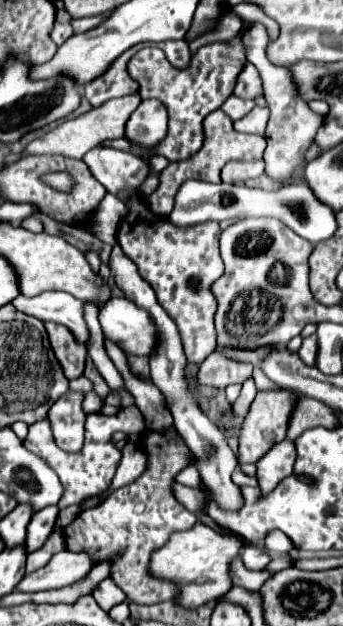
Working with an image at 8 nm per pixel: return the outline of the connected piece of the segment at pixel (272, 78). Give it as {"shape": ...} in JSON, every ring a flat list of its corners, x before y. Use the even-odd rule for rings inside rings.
{"shape":[[250,22,248,30,244,30,242,34,242,42,246,48,246,58,258,68,260,78,262,78,262,86,264,86,264,96,268,100,268,108,270,108,270,120,268,120,268,128,266,128,266,140,268,140,268,148,264,152,264,162,266,162,266,176,272,178,274,182,288,182,294,174,294,170,298,166,304,166,306,162,306,152,312,146,314,134,318,132,318,128,322,126,324,116,312,112,308,108,308,104,302,100,300,92,298,92,298,84,294,80,294,76,286,68,276,68,274,64,270,64,264,56,264,48,270,42,266,26,260,22]]}

